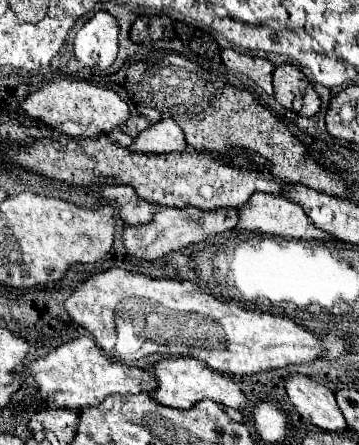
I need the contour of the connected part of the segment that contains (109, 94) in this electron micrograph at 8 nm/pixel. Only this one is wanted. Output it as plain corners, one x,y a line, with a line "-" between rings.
57,80
49,82
41,90
29,94
23,100
17,100
19,108
27,112
33,120
43,122
45,126
55,128
57,132
69,134
69,136
99,136
101,132
109,132
123,124
129,116
129,104
119,98
113,90
97,88
87,82
69,82
69,80

